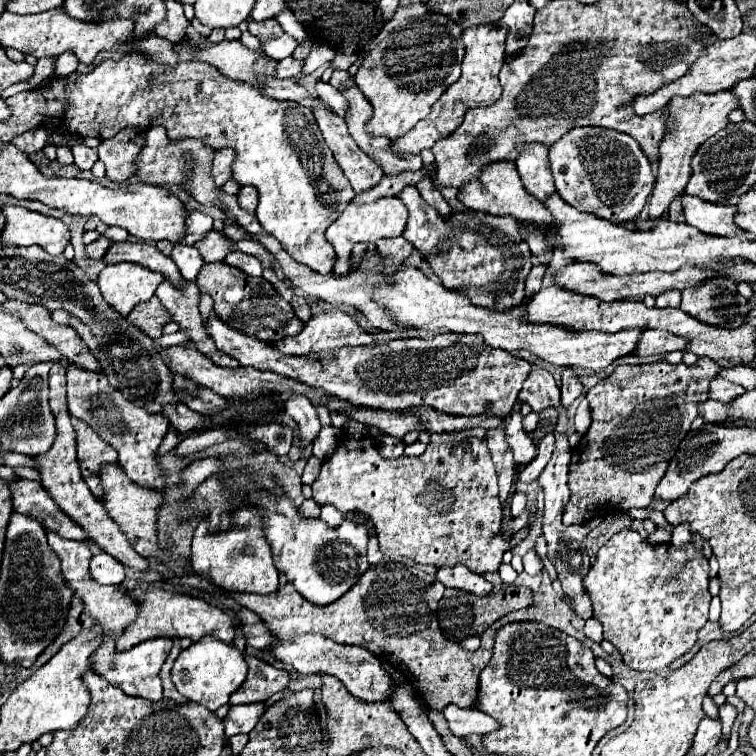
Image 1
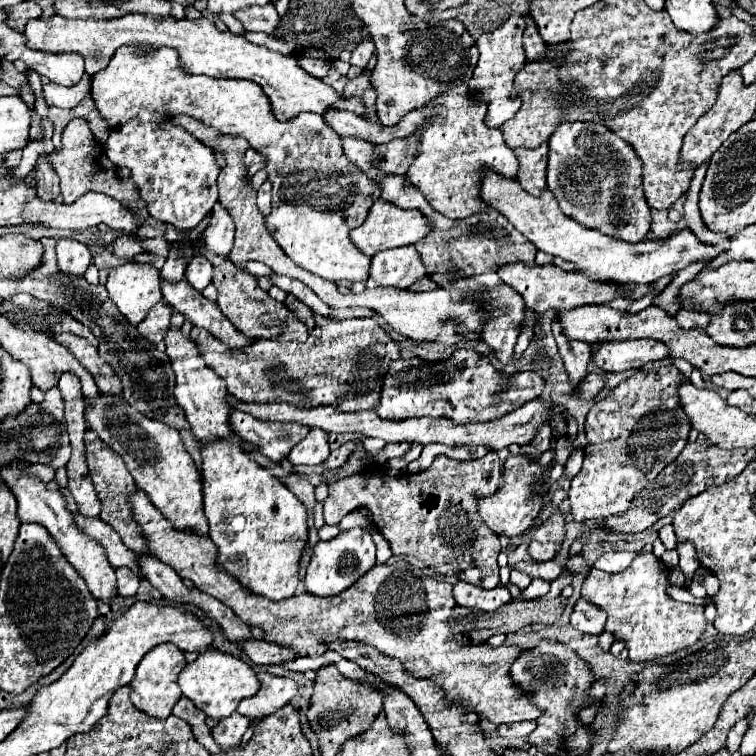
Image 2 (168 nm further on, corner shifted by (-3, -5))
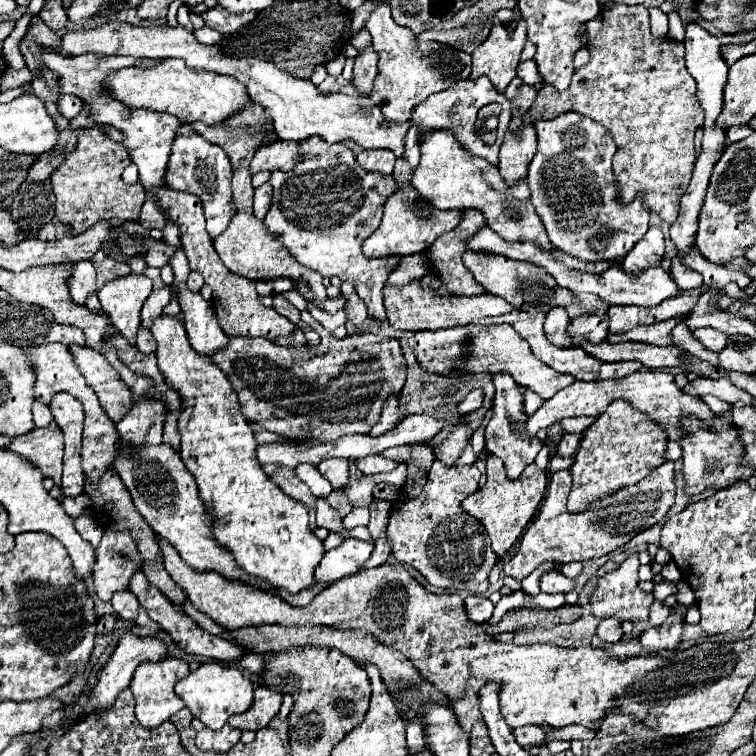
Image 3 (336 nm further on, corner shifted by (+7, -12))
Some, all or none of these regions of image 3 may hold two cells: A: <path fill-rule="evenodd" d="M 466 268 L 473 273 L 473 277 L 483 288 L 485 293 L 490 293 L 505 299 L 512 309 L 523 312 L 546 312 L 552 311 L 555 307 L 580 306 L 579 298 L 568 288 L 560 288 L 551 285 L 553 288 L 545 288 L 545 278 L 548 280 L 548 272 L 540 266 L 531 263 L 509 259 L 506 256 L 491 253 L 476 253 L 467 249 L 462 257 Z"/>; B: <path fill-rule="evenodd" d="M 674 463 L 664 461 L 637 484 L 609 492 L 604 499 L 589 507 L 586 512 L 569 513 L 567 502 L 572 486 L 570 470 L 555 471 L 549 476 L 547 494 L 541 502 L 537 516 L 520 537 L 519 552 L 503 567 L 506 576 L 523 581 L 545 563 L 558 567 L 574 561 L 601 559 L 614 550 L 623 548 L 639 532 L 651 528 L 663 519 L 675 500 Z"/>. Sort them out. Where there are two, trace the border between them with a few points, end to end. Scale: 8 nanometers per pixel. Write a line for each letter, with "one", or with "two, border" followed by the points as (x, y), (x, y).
A: one
B: one

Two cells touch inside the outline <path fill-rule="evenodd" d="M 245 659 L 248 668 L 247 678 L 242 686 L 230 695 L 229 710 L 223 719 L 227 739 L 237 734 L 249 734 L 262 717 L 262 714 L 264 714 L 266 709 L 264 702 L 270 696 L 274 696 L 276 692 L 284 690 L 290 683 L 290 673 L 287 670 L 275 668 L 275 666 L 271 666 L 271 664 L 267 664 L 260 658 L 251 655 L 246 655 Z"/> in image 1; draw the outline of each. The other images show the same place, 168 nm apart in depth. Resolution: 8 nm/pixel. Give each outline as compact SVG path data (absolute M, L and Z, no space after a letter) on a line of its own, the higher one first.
M245 656L248 668L242 686L230 695L229 705L264 703L276 692L284 690L290 683L290 673L255 658Z
M264 703L229 705L228 713L223 719L227 739L237 734L249 734L265 709Z

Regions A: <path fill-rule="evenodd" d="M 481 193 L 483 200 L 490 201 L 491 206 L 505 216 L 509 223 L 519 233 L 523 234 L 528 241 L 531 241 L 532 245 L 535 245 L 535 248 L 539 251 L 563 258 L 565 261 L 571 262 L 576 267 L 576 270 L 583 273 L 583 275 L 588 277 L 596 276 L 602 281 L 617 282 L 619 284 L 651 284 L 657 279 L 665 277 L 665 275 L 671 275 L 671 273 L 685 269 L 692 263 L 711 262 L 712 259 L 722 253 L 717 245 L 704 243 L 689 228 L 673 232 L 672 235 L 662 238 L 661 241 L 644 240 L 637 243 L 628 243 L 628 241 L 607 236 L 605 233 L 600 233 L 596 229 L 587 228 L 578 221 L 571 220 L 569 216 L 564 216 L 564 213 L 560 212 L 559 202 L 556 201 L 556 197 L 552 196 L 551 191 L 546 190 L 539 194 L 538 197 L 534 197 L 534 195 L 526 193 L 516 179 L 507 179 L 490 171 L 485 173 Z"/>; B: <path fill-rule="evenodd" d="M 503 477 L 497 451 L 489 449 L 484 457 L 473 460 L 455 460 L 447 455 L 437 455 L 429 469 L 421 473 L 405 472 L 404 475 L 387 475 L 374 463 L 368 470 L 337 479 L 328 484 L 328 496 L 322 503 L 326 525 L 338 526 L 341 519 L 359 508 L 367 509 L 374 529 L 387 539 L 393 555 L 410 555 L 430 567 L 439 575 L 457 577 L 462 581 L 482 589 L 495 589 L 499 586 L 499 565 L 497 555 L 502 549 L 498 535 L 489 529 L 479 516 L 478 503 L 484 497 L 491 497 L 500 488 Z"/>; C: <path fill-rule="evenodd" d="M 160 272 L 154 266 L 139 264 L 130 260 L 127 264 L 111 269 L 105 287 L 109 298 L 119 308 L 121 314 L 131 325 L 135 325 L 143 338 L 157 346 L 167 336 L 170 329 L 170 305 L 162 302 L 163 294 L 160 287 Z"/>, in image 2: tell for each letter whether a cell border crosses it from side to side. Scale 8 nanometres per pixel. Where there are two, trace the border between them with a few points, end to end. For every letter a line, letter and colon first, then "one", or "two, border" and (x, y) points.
A: one
B: one
C: two, border (161, 302), (157, 302), (135, 325)

